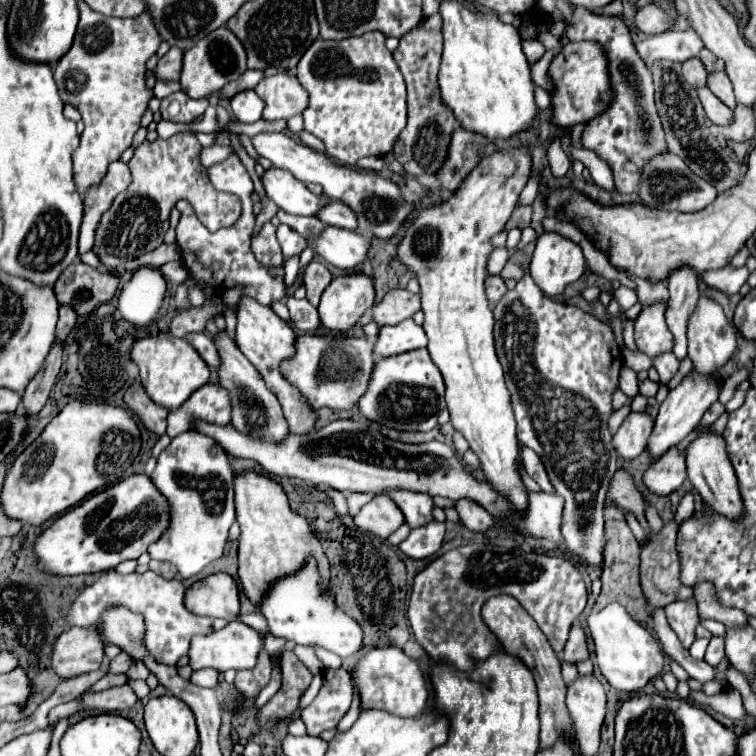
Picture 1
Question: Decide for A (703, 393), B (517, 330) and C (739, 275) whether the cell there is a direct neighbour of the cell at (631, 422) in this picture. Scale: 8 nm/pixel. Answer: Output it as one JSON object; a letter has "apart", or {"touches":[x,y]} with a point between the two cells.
{"A":{"touches":[649,434]},"B":{"touches":[613,446]},"C":"apart"}

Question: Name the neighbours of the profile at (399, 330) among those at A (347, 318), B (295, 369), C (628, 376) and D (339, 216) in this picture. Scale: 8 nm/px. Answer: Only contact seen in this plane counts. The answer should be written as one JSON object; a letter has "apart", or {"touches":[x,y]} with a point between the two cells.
{"A":"apart","B":{"touches":[372,352]},"C":"apart","D":"apart"}

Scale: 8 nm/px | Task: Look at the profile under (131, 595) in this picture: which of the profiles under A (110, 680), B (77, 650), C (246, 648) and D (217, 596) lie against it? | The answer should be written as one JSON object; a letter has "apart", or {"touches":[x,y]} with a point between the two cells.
{"A":"apart","B":{"touches":[84,626]},"C":{"touches":[204,634]},"D":{"touches":[198,614]}}

